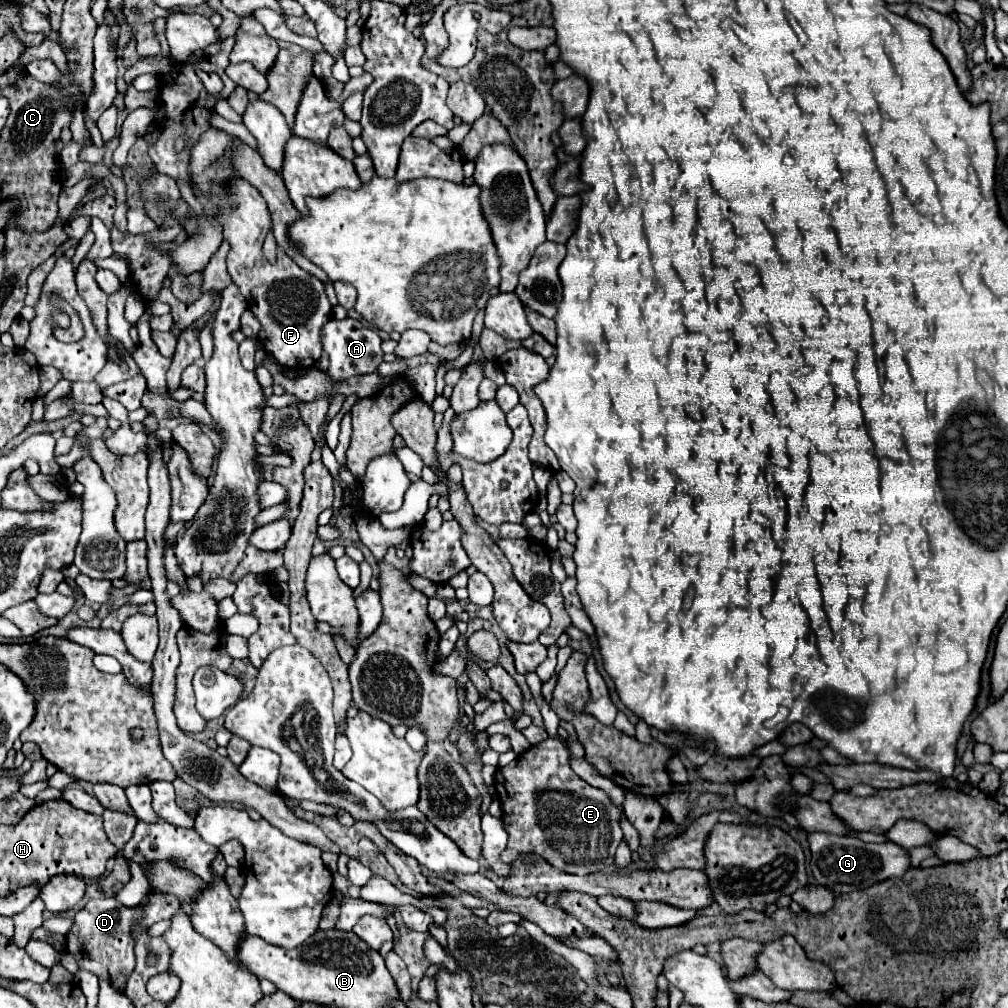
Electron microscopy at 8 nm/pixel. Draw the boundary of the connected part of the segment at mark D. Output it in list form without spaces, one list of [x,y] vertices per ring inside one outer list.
[[[146,893],[148,903],[140,903],[136,907],[122,905],[116,895],[92,899],[86,903],[86,909],[80,909],[74,917],[72,929],[66,933],[66,949],[76,957],[76,963],[80,969],[92,971],[96,977],[106,979],[114,989],[124,991],[128,977],[134,971],[136,957],[134,957],[134,945],[136,939],[132,935],[134,927],[148,929],[156,921],[162,921],[166,917],[172,917],[174,911],[180,907],[180,901],[174,895],[158,895],[158,893]]]

